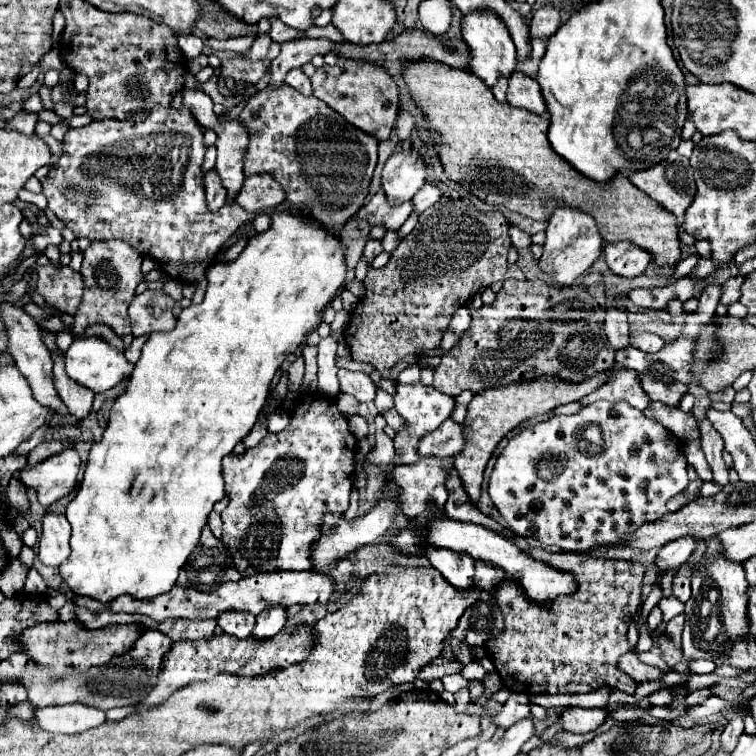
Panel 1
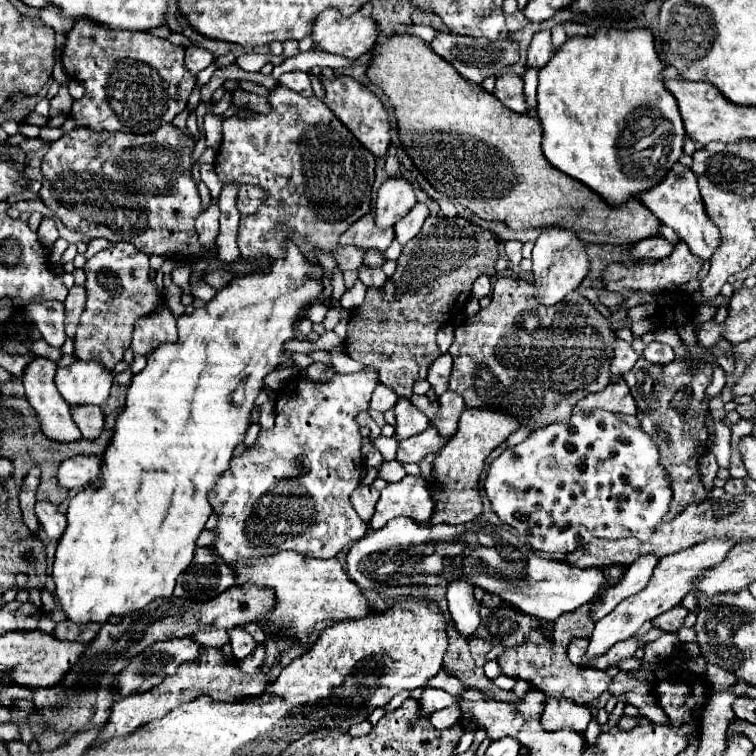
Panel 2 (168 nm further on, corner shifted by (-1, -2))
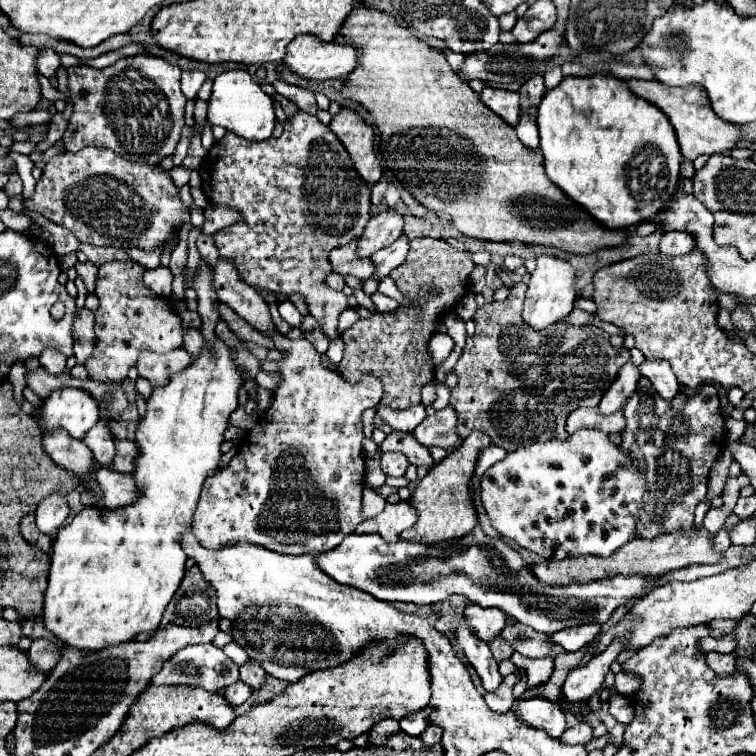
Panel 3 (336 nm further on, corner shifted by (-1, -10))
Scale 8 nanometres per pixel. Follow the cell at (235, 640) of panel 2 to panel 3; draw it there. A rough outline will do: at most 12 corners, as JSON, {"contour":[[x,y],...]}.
{"contour":[[256,661],[240,667],[240,679],[252,691],[264,685],[266,671]]}

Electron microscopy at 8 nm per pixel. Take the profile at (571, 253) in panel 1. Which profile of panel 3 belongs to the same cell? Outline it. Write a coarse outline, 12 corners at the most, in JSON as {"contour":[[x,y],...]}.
{"contour":[[542,255],[522,319],[542,331],[574,309],[576,271]]}

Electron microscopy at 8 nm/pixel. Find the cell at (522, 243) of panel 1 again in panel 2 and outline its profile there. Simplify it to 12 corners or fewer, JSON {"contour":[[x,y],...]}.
{"contour":[[506,241],[504,251],[514,265],[522,259],[522,243]]}

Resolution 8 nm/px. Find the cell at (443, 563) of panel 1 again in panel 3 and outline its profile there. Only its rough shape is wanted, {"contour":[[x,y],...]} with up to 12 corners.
{"contour":[[460,619],[458,643],[486,691],[502,683],[498,661]]}

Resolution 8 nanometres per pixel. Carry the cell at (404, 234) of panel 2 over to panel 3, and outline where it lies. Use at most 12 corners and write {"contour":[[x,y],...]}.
{"contour":[[402,235],[390,247],[370,257],[374,279],[382,281],[408,253]]}

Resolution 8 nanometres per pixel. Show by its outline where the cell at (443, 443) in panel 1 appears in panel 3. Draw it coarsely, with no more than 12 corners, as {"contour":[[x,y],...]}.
{"contour":[[384,453],[382,471],[402,477],[410,465],[402,453]]}

